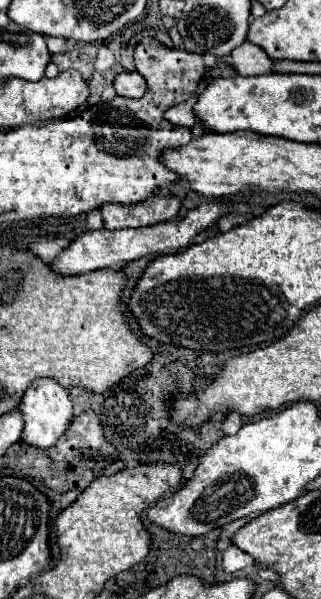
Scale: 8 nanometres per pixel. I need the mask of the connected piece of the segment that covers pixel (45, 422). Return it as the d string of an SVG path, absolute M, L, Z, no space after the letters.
M36 379L24 391L18 411L24 417L24 429L22 429L20 441L26 445L32 445L32 447L38 447L38 449L52 447L62 437L62 433L66 431L66 427L72 419L72 403L68 397L68 389L64 389L62 385L56 385L56 381L52 381L52 379Z

